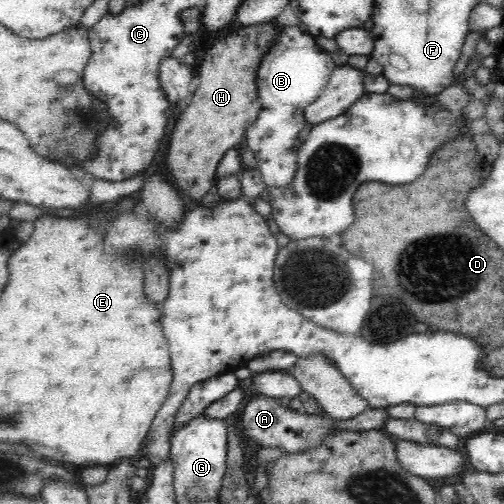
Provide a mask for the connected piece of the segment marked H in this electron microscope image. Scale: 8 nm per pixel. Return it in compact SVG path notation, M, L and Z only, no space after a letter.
M277 19L248 26L236 24L228 34L224 33L224 37L216 38L212 48L208 48L204 52L204 59L196 70L196 72L200 72L197 78L200 80L200 86L194 92L194 98L188 104L186 112L180 116L180 120L172 132L172 138L170 138L170 148L168 148L170 174L176 182L176 186L192 200L200 201L200 198L210 190L213 185L212 178L214 178L212 174L216 174L217 164L226 151L242 143L246 129L257 119L260 110L256 84L258 60L262 60L262 52L267 52L274 46L279 26Z

